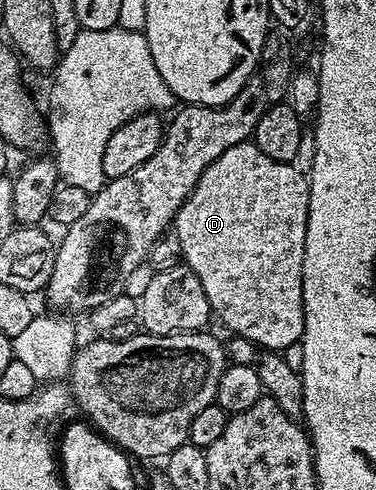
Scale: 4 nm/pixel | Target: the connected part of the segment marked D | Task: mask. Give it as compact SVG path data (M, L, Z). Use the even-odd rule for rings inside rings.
M247 141L240 145L232 145L232 149L228 149L224 153L220 153L220 157L216 157L216 161L212 161L212 165L208 165L208 169L204 169L204 173L200 177L200 181L196 181L196 185L192 189L192 193L184 201L184 205L176 213L174 222L172 224L172 232L178 238L178 247L182 250L181 262L185 266L189 267L192 273L196 273L196 277L200 281L200 285L204 289L204 294L208 296L208 305L215 320L219 319L224 326L227 327L227 332L239 335L242 338L247 338L248 341L255 344L258 349L265 349L267 352L279 352L282 353L286 346L293 343L302 342L302 334L304 333L304 301L302 300L302 266L304 265L304 241L306 240L306 230L308 229L308 201L310 200L310 181L305 174L302 175L297 171L297 166L294 163L281 163L276 161L272 157L268 157L258 147L257 143L253 141Z

